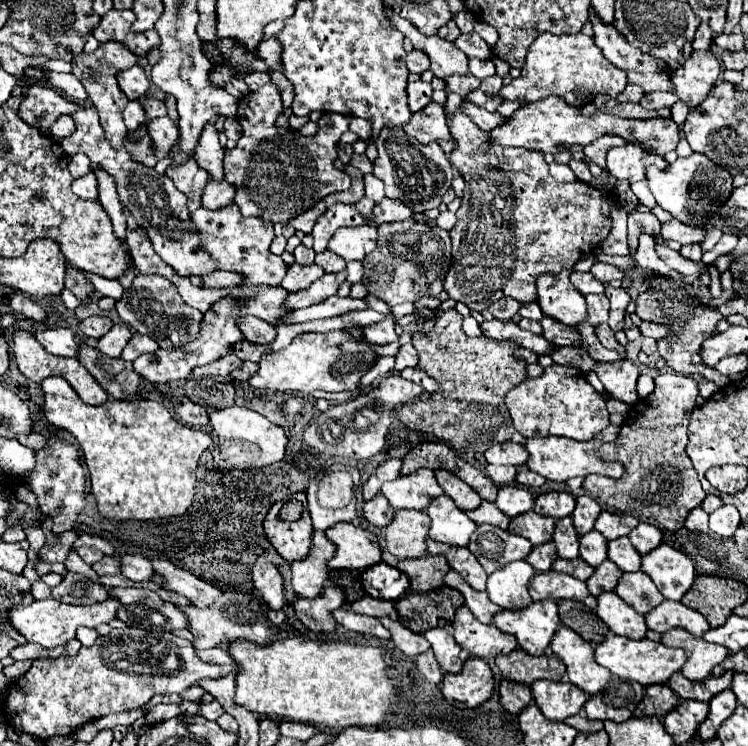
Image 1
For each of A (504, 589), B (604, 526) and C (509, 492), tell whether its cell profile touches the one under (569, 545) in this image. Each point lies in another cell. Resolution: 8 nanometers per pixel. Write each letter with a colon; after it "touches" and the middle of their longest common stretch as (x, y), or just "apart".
A: apart
B: apart
C: apart

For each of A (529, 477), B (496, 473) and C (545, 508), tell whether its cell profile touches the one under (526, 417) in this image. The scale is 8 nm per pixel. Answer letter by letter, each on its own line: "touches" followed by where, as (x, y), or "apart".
A: apart
B: apart
C: apart

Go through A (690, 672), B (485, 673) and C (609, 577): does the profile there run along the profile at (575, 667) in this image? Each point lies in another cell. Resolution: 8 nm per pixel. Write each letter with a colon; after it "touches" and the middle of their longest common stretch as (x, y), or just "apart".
A: apart
B: apart
C: apart

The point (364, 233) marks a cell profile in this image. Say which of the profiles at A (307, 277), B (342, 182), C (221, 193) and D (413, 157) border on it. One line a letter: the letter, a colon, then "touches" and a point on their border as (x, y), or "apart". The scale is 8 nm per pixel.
A: apart
B: apart
C: apart
D: apart

